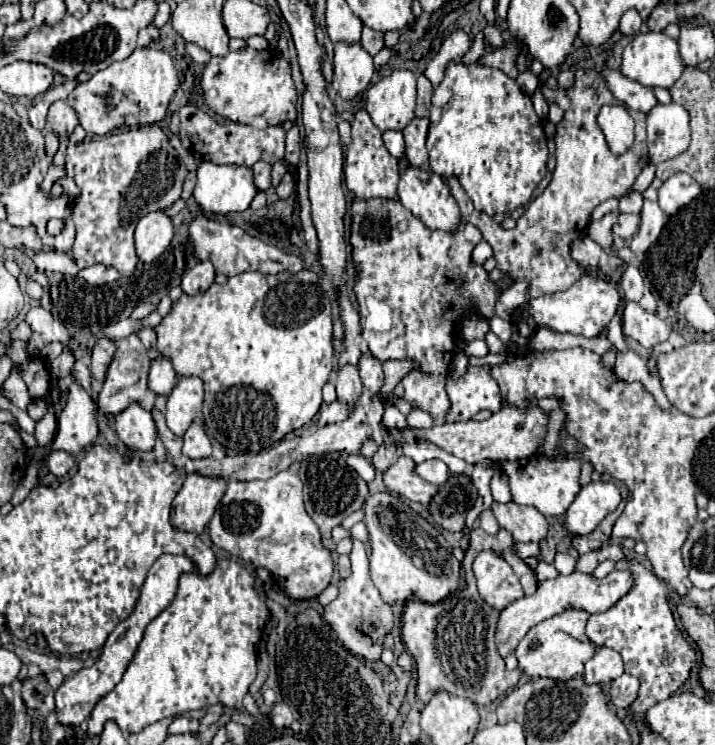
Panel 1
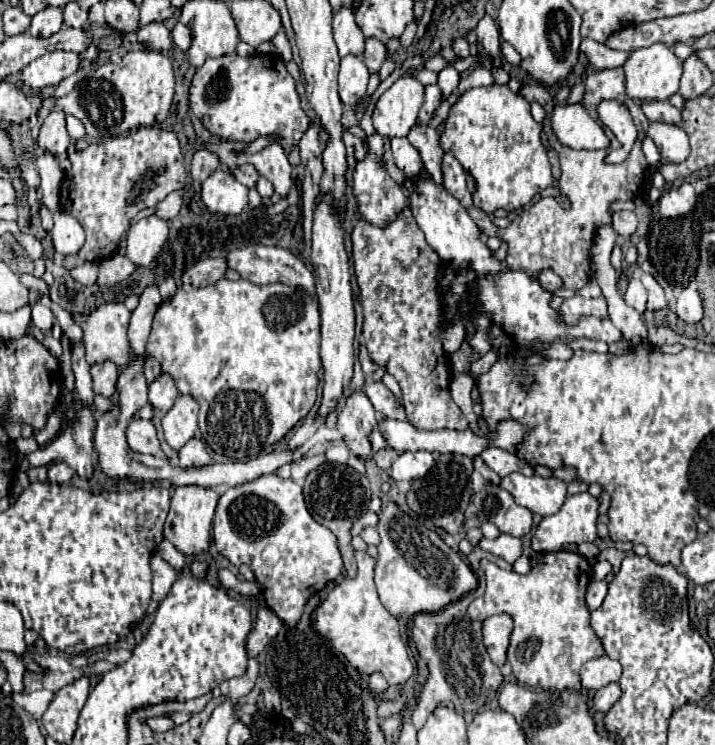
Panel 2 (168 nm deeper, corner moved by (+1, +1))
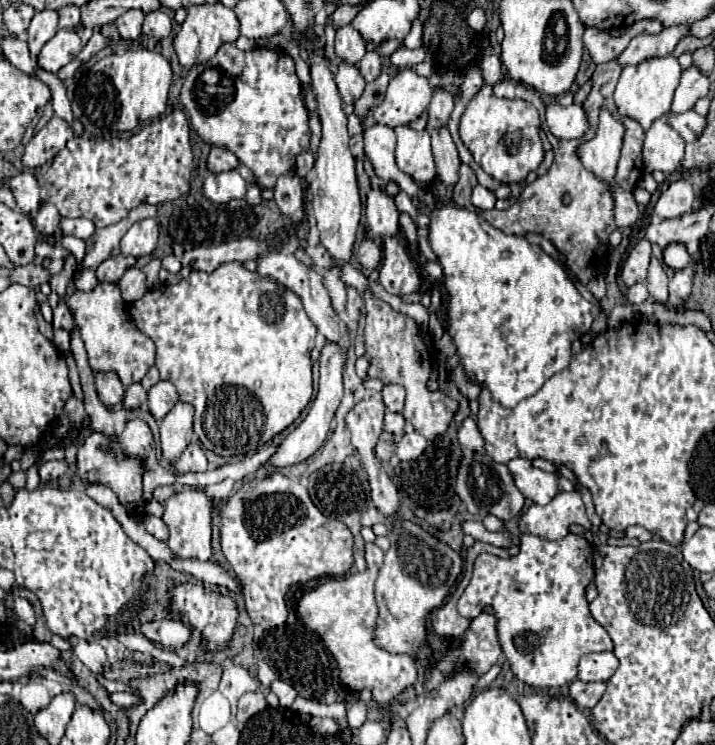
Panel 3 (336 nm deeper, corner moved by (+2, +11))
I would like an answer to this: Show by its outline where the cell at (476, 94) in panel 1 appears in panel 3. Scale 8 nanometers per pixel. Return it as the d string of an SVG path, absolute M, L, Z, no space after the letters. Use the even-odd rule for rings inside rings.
M484 85L478 95L468 103L460 119L460 137L472 151L474 161L494 179L508 185L526 179L530 171L536 171L544 159L540 141L540 117L532 103L516 99L498 99L490 85ZM508 143L516 143L516 153L510 153Z

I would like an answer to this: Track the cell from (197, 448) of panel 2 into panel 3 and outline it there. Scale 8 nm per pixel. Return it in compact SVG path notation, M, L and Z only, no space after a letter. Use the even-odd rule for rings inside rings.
M192 443L186 447L186 453L182 453L182 457L176 461L174 469L176 473L190 473L190 471L206 471L206 455L204 449L198 443Z

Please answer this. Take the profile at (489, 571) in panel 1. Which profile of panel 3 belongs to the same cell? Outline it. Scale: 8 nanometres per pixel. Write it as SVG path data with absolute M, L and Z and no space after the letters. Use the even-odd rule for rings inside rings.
M568 533L560 541L546 541L534 535L520 537L520 553L516 557L496 557L480 553L474 561L474 573L458 601L458 613L474 619L486 605L494 607L500 647L510 661L514 675L532 687L560 687L576 679L578 659L592 651L612 651L614 643L606 629L592 617L586 601L586 585L594 579L592 547L582 535Z

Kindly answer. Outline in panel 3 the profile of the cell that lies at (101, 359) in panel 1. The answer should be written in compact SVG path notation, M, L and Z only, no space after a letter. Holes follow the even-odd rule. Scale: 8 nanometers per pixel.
M96 373L96 391L102 405L112 407L124 399L124 385L116 373Z

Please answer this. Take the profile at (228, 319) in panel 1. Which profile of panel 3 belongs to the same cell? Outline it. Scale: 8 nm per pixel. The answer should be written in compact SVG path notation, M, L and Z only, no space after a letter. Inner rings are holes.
M232 261L232 263L222 263L218 269L212 273L206 271L192 271L186 279L178 281L176 285L164 285L158 289L150 289L144 293L142 299L134 301L130 305L130 317L136 323L136 327L148 335L156 343L156 367L160 371L162 381L170 381L178 395L180 401L190 403L194 407L194 433L200 439L200 443L214 451L216 455L222 457L232 457L232 455L246 455L260 447L262 443L270 441L274 435L282 433L286 427L290 427L302 413L302 409L308 405L312 397L312 361L310 361L310 349L314 347L316 339L316 325L308 319L302 301L296 293L288 291L286 287L278 285L272 279L262 279L258 273L252 273L242 267L242 263Z

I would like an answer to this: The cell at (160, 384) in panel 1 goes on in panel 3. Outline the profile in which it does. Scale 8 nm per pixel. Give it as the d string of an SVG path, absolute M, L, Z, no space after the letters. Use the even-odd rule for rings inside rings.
M158 381L148 391L148 407L156 421L162 421L176 403L178 403L178 393L174 385L170 385L170 381Z

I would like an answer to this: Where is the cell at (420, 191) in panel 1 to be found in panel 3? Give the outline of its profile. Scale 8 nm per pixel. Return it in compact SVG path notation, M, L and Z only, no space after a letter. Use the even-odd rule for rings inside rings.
M438 203L438 209L428 213L430 215L430 245L432 245L432 251L436 253L438 257L438 263L442 265L442 271L444 271L444 287L448 291L448 303L444 305L444 311L446 311L446 333L452 337L454 345L456 345L456 355L460 357L460 365L464 367L464 373L470 381L478 383L480 387L486 387L492 395L494 401L498 401L502 407L506 409L512 409L516 407L522 399L528 399L532 397L544 383L546 379L550 379L552 375L560 373L564 367L568 367L570 363L570 357L572 357L572 343L576 339L580 339L582 335L586 335L590 331L590 325L592 321L596 319L598 315L598 309L588 303L580 293L578 289L574 287L570 275L564 271L564 267L548 253L544 253L538 245L532 245L528 243L524 237L518 237L518 235L506 235L502 233L500 229L492 227L480 213L476 211L468 211L468 209L460 209L456 207L454 203Z

